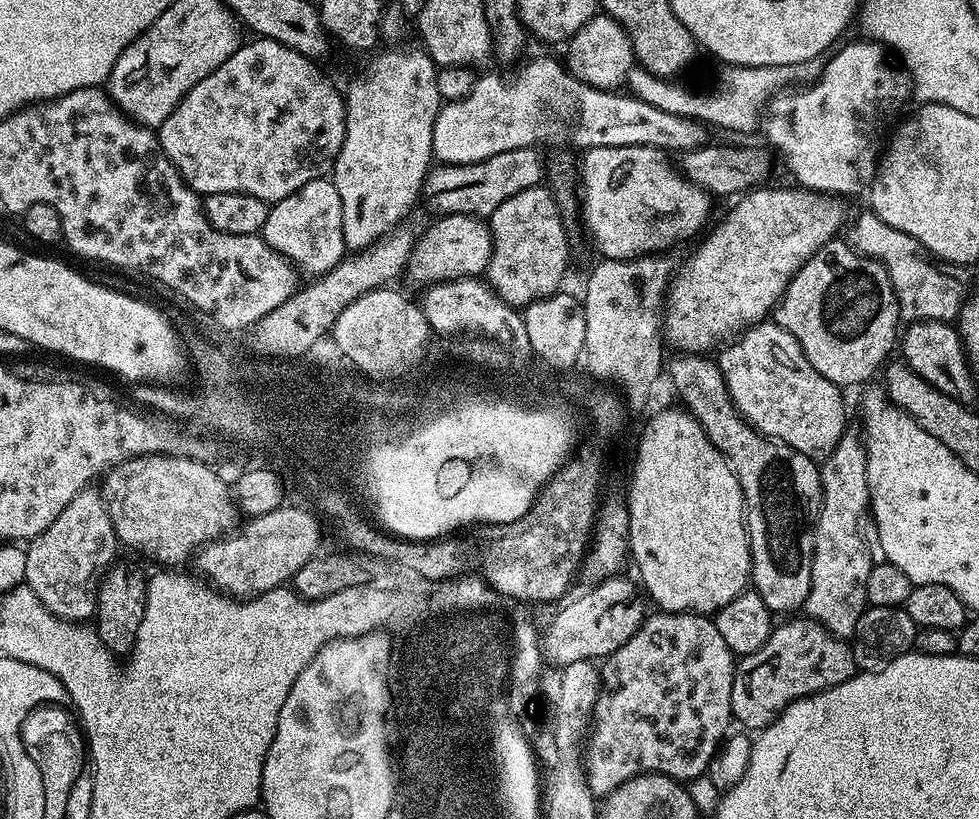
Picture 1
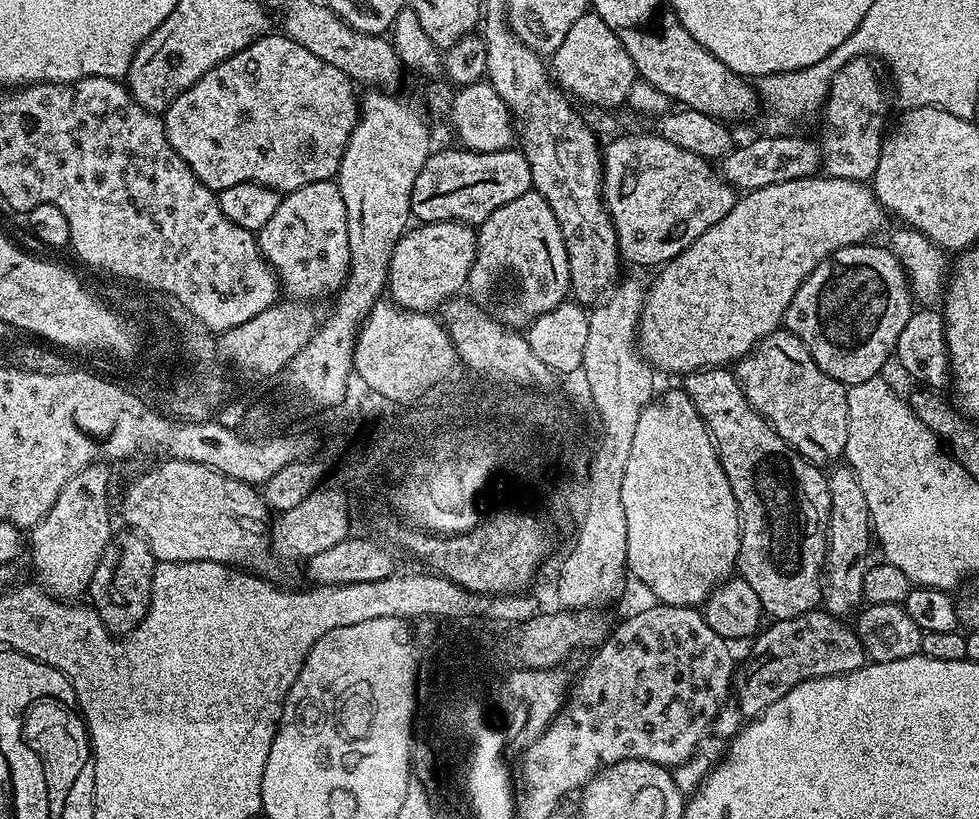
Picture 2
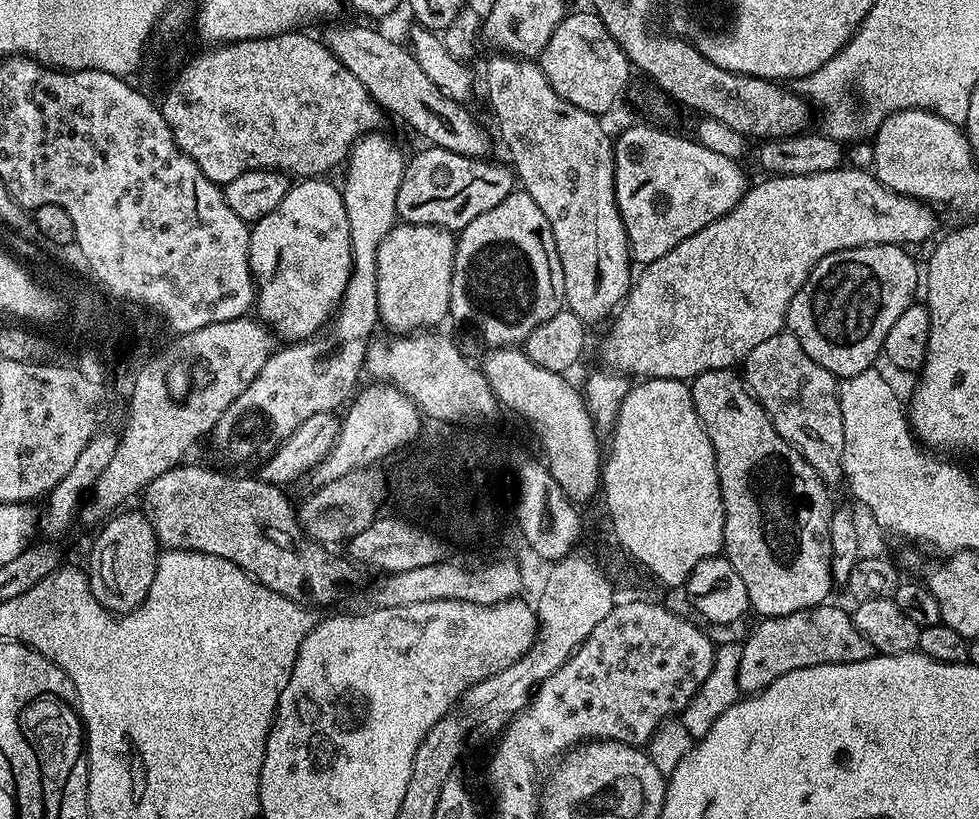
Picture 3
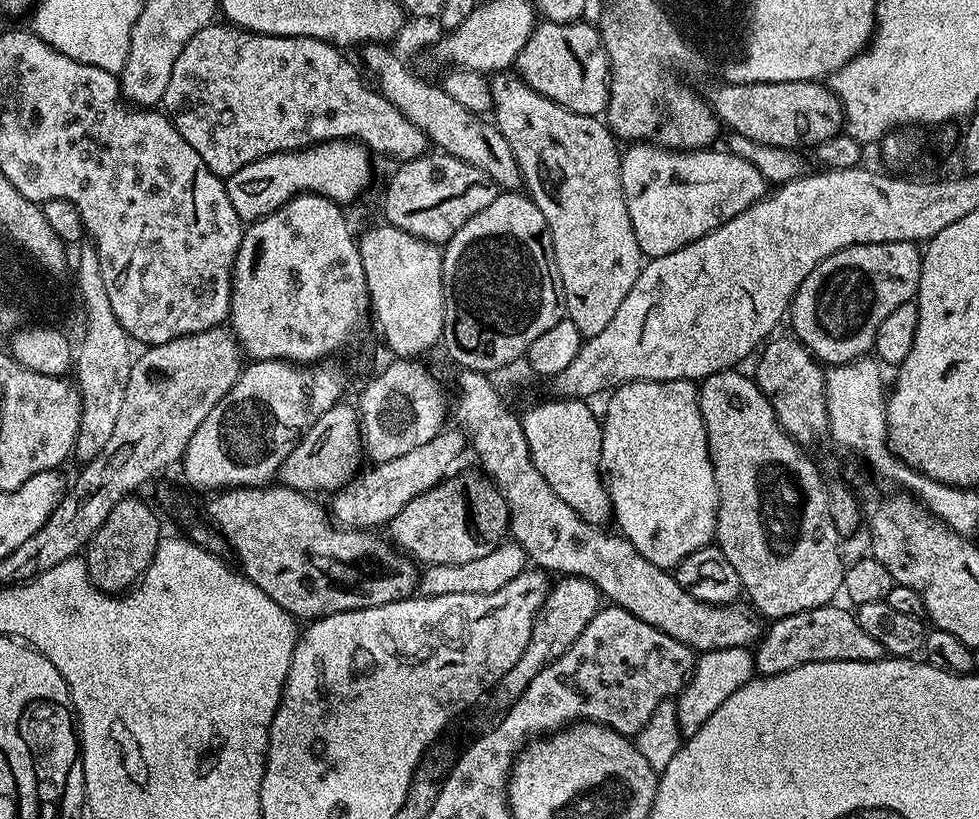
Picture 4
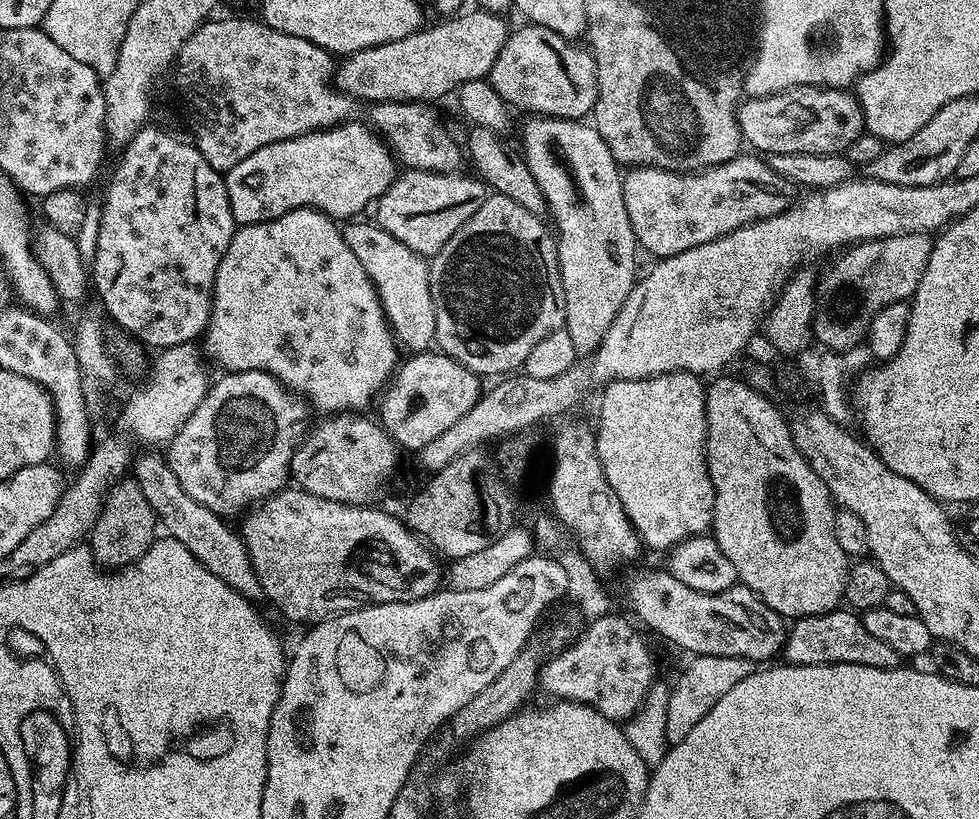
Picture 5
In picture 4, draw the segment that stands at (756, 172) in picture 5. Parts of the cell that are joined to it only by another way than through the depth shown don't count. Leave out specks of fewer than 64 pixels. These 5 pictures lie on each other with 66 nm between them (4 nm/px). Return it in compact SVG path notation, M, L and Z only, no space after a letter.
M643 142L629 143L623 149L620 158L620 181L622 182L622 190L624 191L624 201L626 202L626 210L630 214L630 222L634 226L634 238L638 238L638 246L645 257L665 256L674 250L685 248L690 242L694 242L698 238L710 234L715 228L722 226L730 218L742 214L742 210L746 210L752 204L757 204L763 196L768 195L770 191L768 181L762 178L762 174L758 174L758 170L754 166L750 166L750 162L746 162L742 158L732 155L727 150L721 150L721 152L712 151L716 150L673 152L667 148L658 148L654 144L646 144Z

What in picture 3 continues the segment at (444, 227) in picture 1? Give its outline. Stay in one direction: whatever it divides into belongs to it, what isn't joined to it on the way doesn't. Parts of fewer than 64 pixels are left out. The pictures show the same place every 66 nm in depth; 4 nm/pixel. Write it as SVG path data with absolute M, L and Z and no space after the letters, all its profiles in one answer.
M397 223L382 238L376 251L377 310L379 323L389 328L392 334L412 334L427 329L427 324L436 324L448 312L452 289L452 263L456 253L453 233L447 228L436 228L432 224Z

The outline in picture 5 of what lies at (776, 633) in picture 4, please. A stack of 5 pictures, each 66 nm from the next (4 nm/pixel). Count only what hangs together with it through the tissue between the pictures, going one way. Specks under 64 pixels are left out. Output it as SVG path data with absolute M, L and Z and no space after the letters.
M852 610L823 612L793 619L784 637L782 656L787 663L802 666L857 664L871 668L898 668L902 664L898 650L874 638L874 634L866 630L863 619Z

